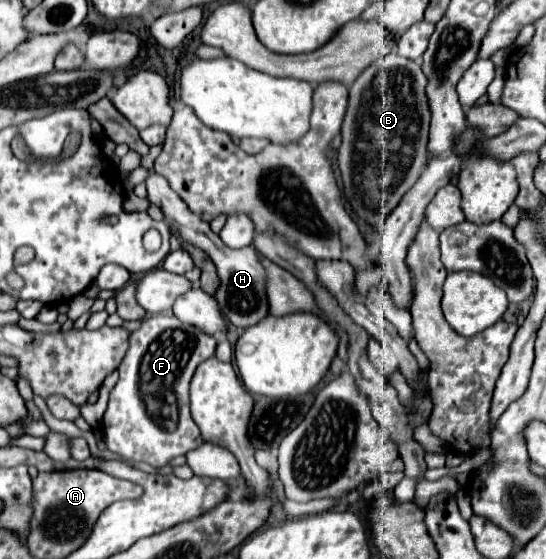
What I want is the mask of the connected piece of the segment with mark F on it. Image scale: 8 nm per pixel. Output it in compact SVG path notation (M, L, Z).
M147 316L139 330L131 334L129 350L119 366L119 380L109 396L109 406L103 416L103 434L107 448L135 462L147 462L155 468L169 464L175 456L185 456L189 450L195 450L203 444L199 426L189 414L189 382L195 374L195 368L215 354L215 338L191 328L189 324L179 322L175 316Z

